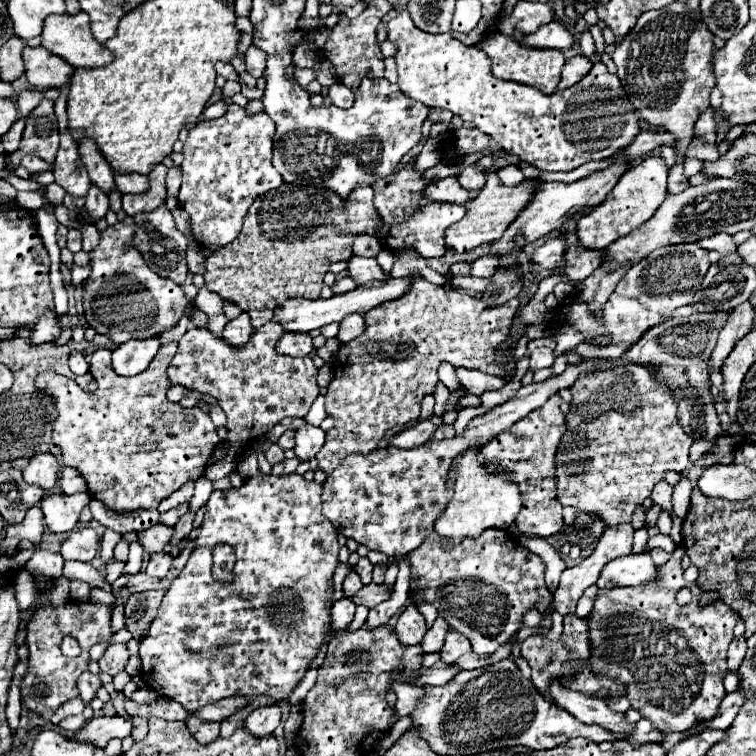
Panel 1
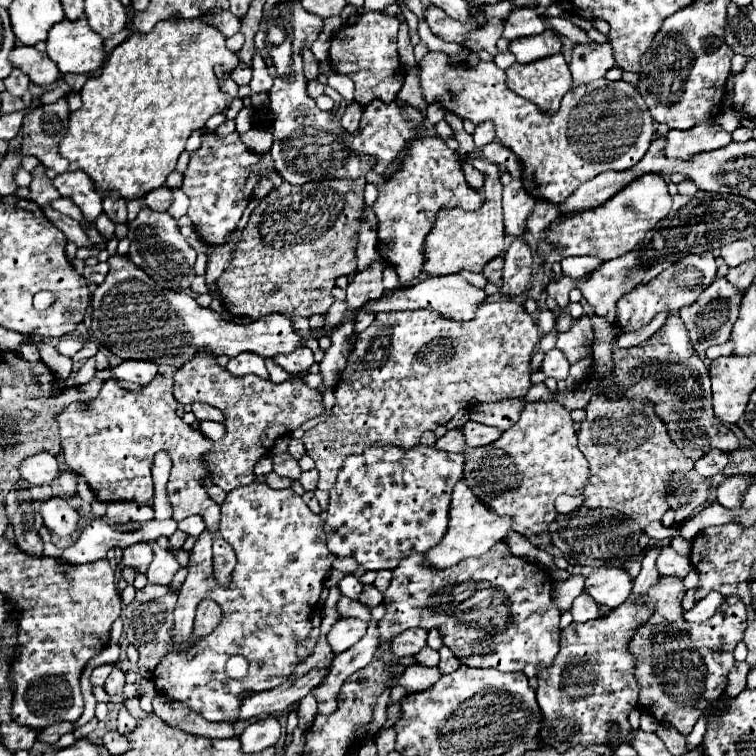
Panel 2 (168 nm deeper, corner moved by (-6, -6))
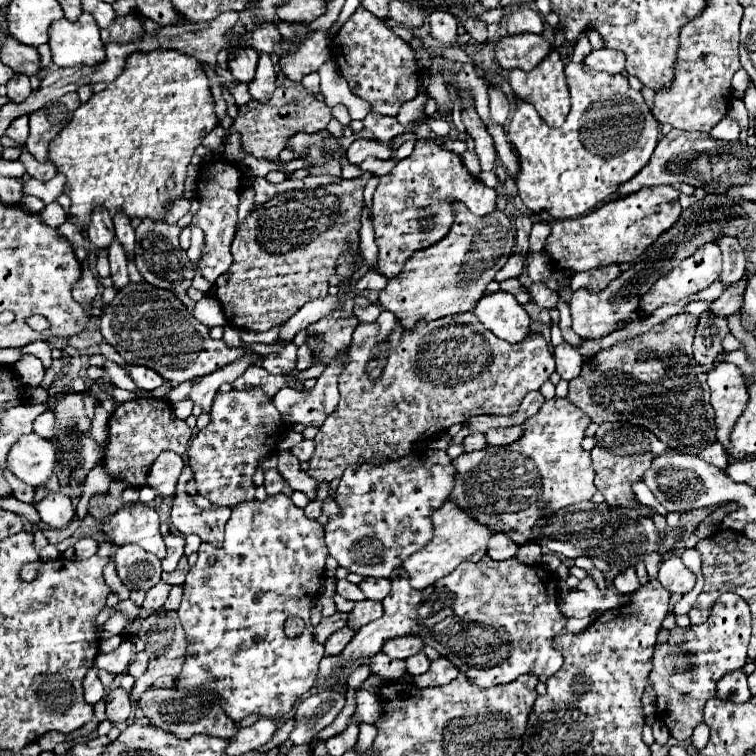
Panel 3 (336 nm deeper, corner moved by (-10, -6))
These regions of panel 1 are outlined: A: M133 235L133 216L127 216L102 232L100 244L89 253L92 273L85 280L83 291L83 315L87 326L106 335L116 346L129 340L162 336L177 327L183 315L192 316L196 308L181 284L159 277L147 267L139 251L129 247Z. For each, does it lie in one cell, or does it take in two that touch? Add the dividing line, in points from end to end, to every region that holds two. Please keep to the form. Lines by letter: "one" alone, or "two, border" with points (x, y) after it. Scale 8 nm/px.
A: one

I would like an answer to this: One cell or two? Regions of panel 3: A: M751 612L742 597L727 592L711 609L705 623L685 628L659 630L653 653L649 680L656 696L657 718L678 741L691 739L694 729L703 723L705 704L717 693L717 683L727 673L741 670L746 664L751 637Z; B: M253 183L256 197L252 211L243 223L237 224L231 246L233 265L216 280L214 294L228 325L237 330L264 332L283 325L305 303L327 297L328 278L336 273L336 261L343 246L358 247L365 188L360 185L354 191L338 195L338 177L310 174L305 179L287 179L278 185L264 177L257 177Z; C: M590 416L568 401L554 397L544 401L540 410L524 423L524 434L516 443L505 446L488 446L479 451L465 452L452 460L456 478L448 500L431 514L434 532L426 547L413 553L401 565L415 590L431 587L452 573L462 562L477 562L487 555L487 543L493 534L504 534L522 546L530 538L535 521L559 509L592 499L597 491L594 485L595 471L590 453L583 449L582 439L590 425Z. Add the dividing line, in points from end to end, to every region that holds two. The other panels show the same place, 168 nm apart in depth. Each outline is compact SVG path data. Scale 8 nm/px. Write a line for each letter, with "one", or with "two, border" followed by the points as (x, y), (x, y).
A: one
B: one
C: two, border (448, 500), (452, 500), (464, 512), (483, 524), (492, 534)

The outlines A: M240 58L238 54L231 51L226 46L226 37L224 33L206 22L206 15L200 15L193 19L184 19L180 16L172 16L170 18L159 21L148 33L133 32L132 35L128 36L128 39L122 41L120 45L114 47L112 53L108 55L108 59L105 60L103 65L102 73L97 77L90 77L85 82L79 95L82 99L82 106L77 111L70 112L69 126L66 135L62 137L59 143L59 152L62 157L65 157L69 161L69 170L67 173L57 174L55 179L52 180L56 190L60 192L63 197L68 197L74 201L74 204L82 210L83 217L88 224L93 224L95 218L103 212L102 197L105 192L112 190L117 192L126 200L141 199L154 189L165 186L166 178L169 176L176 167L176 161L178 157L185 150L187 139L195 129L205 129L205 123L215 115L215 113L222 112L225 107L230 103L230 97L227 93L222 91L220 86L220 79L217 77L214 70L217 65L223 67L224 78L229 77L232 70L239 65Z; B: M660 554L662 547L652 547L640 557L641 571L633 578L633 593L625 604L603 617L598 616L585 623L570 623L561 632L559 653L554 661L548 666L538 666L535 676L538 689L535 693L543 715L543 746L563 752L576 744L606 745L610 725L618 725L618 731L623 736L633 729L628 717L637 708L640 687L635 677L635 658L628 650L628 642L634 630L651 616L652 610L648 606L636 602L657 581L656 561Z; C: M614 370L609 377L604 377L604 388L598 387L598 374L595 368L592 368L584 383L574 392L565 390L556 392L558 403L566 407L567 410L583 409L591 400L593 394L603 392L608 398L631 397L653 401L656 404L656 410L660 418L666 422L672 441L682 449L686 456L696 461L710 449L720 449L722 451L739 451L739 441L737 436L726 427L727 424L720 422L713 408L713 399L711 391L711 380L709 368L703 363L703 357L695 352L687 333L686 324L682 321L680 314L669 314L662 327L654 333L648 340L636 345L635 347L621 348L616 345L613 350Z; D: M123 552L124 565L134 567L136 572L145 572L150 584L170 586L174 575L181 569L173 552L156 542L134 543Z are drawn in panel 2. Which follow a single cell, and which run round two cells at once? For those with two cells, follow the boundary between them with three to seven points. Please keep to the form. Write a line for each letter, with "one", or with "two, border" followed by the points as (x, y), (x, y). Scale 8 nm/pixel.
A: two, border (68, 170), (80, 168), (93, 182), (94, 187), (102, 194)
B: one
C: one
D: two, border (151, 542), (153, 557), (146, 572)

